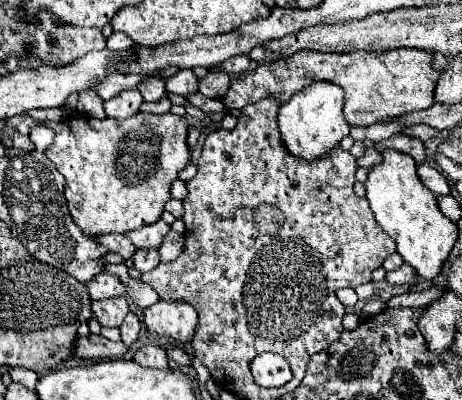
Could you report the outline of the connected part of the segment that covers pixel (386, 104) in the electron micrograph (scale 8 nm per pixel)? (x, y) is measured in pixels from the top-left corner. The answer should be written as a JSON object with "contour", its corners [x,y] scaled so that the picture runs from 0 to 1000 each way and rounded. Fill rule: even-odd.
{"contour":[[[868,120],[833,130],[682,130],[652,125],[626,145],[604,145],[582,160],[565,160],[552,175],[526,180],[513,195],[500,195],[500,215],[483,240],[483,260],[504,275],[522,275],[535,260],[552,260],[578,240],[617,260],[652,220],[673,215],[686,200],[721,205],[747,230],[742,290],[755,315],[803,315],[816,305],[838,305],[842,295],[864,295],[894,275],[920,275],[937,265],[942,210],[955,180],[933,170],[933,135],[920,125]]]}

